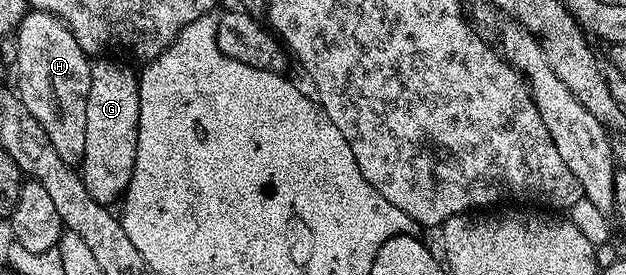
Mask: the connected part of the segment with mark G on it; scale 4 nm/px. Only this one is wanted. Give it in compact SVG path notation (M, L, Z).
M97 58L92 61L91 86L87 94L87 146L83 146L83 158L79 165L81 181L87 186L87 194L95 198L95 202L113 206L124 197L135 170L135 154L137 153L137 131L139 130L139 76L136 71L124 68L121 64L109 60L113 58Z

